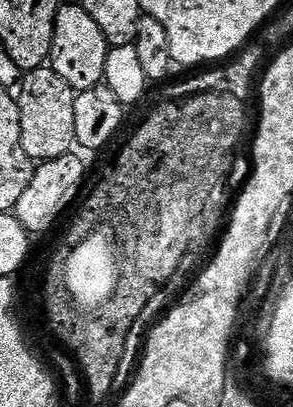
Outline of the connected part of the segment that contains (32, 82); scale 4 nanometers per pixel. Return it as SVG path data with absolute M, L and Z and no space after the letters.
M49 65L26 72L17 89L18 111L21 113L21 143L25 153L36 163L53 161L76 150L73 101L77 92Z

